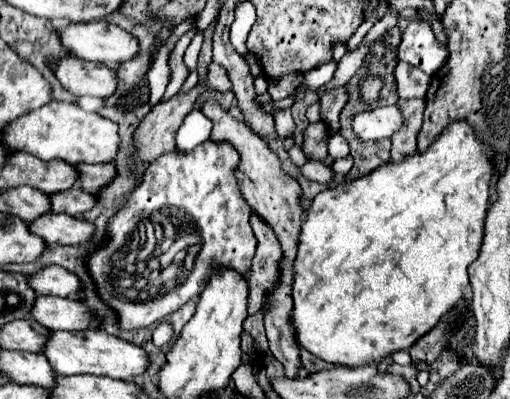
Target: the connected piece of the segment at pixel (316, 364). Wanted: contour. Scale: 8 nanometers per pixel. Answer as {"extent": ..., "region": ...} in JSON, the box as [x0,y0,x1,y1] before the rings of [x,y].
{"extent":[298,344,340,372],"region":[[[298,344],[298,348],[300,348],[302,366],[304,366],[308,372],[320,372],[320,370],[328,370],[328,368],[340,368],[340,364],[328,364],[328,362],[324,362],[324,360],[312,356],[312,354],[310,354],[306,348],[302,348],[300,344]]]}

